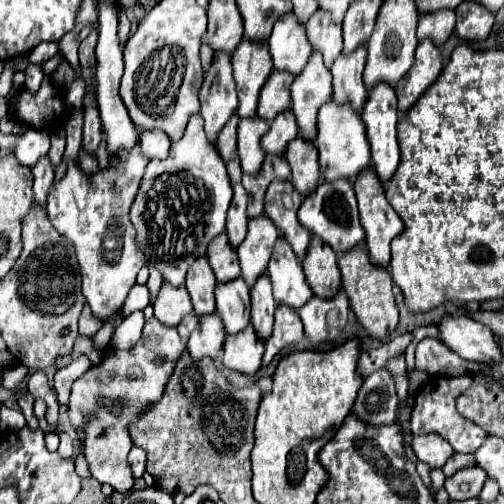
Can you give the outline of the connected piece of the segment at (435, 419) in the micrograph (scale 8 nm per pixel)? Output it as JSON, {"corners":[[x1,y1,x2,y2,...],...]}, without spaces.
{"corners":[[459,375,459,377,431,377,419,391,415,397,415,407,411,413,411,431,413,435,423,435,429,431,437,431,439,435,443,435,443,439,447,439,451,443,451,447,457,453,475,453,483,441,489,437,489,433,485,433,481,427,473,425,471,421,465,421,455,407,455,399,457,395,461,395,463,391,467,391,473,385,475,377,473,375]]}

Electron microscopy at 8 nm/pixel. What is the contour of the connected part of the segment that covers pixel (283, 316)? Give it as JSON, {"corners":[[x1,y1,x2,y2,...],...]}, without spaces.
{"corners":[[281,309,275,311,275,327,273,335,265,345,265,367,273,361,275,355,279,355,287,345,297,345,303,339,303,325,297,313,293,309]]}

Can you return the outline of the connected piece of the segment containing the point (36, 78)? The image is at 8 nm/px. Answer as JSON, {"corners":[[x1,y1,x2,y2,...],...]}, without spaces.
{"corners":[[29,63,25,73,27,73,27,81,25,81,24,87,27,87,27,89,37,89,37,85,41,83,41,77,43,77,43,67]]}

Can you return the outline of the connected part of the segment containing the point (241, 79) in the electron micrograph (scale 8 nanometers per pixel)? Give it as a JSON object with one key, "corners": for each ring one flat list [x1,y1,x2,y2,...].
{"corners":[[243,41,239,49,235,49,231,63,239,95,237,113,241,119,253,119,257,115,257,99,261,87,273,71,273,65,269,61,269,47,265,43,261,49,257,49,257,45,245,45]]}

